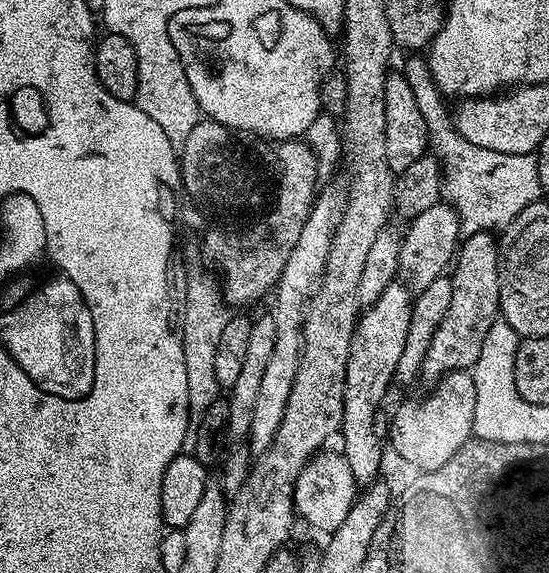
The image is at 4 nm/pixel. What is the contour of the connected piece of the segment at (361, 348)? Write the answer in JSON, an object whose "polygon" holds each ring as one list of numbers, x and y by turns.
{"polygon":[[393,280,382,296,378,296,378,300,374,300,374,304,357,317,352,333,350,352,346,356,346,388,338,438,344,441,342,453,350,464,350,472,354,472,357,484,371,484,377,481,379,475,376,473,380,470,384,450,380,447,380,434,376,431,376,413,381,413,386,392,396,376,402,348,406,348,413,297,413,291,403,281]]}

